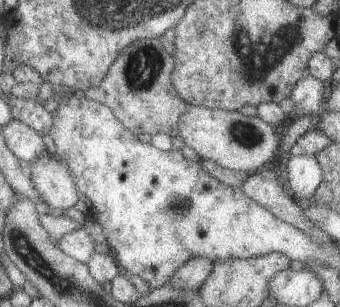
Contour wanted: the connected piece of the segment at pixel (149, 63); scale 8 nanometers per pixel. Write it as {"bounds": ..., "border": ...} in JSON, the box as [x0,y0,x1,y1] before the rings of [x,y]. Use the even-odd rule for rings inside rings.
{"bounds":[84,40,190,138],"border":[[[137,40],[123,50],[115,66],[111,66],[107,78],[103,79],[103,84],[96,89],[86,90],[84,95],[109,106],[117,118],[137,136],[165,133],[175,138],[181,136],[181,115],[190,106],[173,86],[173,72],[175,58],[163,48],[161,40]]]}

